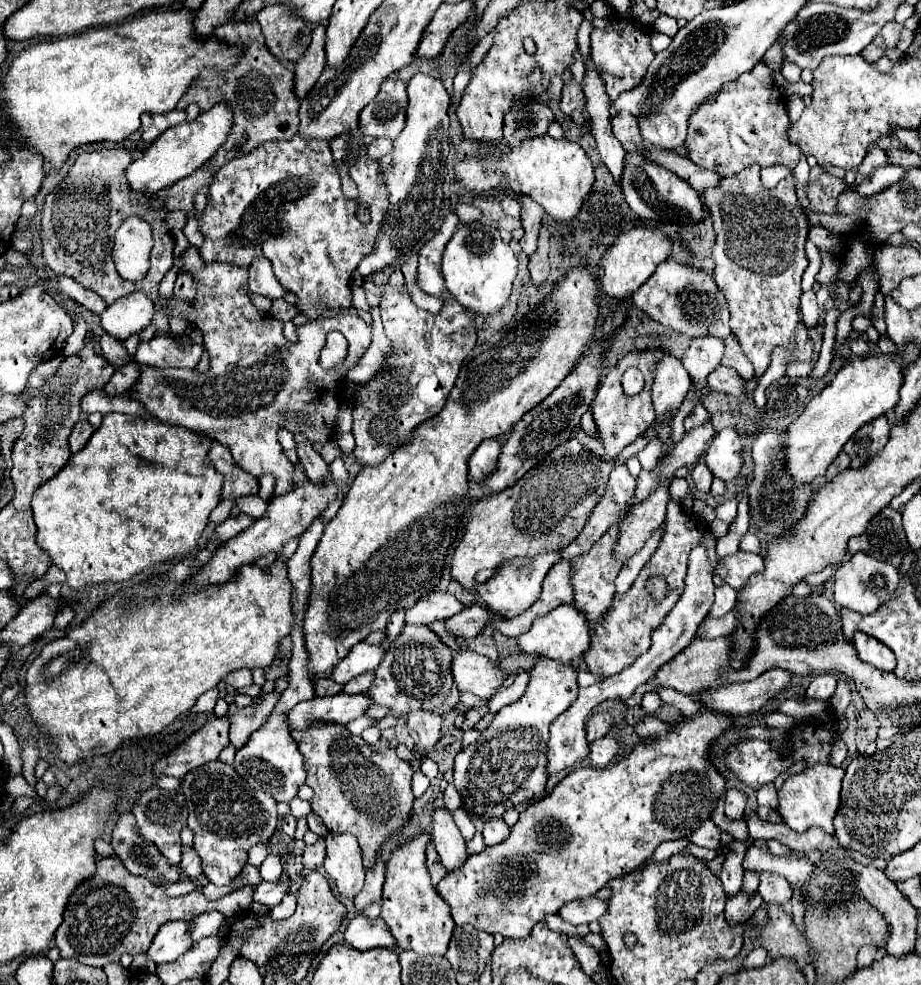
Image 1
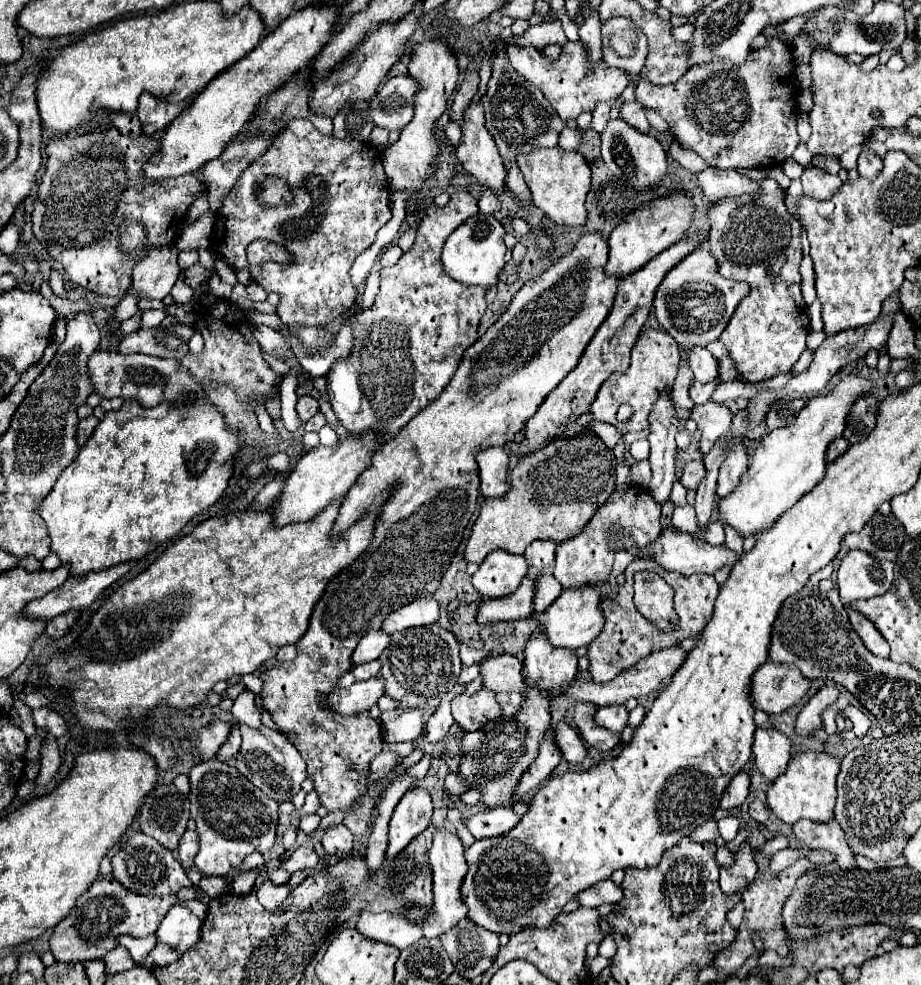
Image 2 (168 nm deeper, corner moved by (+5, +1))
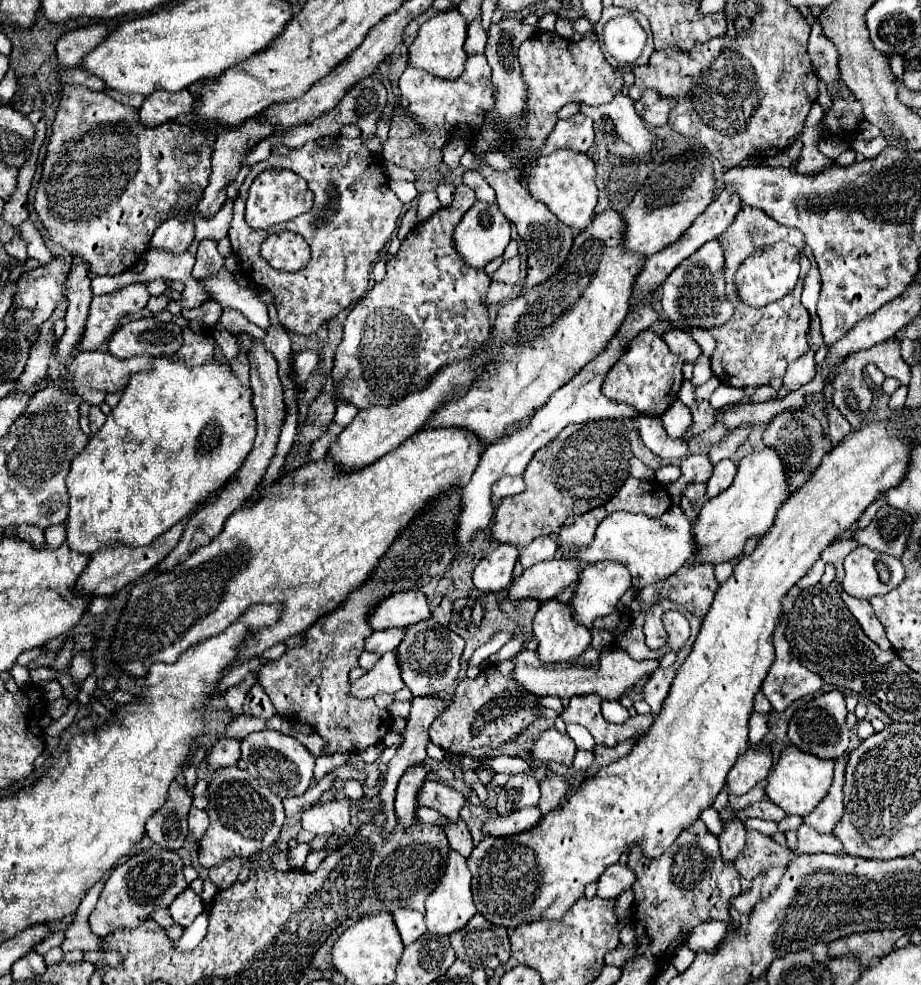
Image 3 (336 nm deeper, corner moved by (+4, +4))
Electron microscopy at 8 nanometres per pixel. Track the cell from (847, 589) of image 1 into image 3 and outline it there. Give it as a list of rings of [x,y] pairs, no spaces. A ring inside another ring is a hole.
[[[863,545],[845,557],[843,567],[843,589],[851,597],[859,599],[887,595],[905,579],[905,569],[897,557],[873,551]]]

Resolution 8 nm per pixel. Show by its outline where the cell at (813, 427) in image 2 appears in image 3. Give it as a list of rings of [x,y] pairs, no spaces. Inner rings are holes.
[[[765,447],[763,451],[755,451],[747,455],[739,467],[735,481],[727,491],[709,499],[693,523],[695,527],[695,543],[699,543],[699,555],[687,563],[689,567],[695,563],[723,563],[735,559],[743,553],[743,545],[749,537],[761,537],[767,533],[775,521],[775,513],[781,503],[787,499],[787,473],[779,455]]]

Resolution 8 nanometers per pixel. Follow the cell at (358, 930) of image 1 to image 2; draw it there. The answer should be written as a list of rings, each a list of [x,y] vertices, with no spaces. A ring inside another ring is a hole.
[[[362,912],[356,922],[356,930],[374,942],[384,942],[390,944],[398,950],[404,950],[406,946],[414,944],[416,940],[422,938],[422,928],[400,914],[392,912]]]

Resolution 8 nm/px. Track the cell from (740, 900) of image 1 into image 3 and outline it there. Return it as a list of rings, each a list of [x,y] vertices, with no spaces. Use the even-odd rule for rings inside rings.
[[[733,817],[733,819],[727,819],[723,823],[723,833],[719,835],[719,845],[721,845],[721,855],[723,855],[723,861],[727,863],[733,863],[737,859],[737,855],[741,853],[743,845],[745,845],[745,827],[743,827],[743,821],[739,817]]]

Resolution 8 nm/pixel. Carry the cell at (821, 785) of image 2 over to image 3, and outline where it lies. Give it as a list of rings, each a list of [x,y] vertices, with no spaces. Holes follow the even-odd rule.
[[[789,745],[783,749],[777,765],[767,775],[765,793],[775,805],[779,805],[783,811],[787,811],[787,815],[805,817],[827,795],[827,791],[833,783],[833,767],[835,767],[835,761],[817,759],[811,753],[803,753],[795,745]]]

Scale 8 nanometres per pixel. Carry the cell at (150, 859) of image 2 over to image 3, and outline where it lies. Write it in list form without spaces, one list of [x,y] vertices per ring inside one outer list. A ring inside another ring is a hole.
[[[151,847],[131,859],[127,859],[123,865],[117,865],[101,895],[97,901],[97,907],[89,915],[89,927],[97,937],[107,937],[119,927],[131,929],[139,927],[139,923],[147,921],[151,917],[151,911],[157,911],[159,907],[169,907],[171,901],[187,889],[187,883],[183,879],[183,861],[177,853]]]

